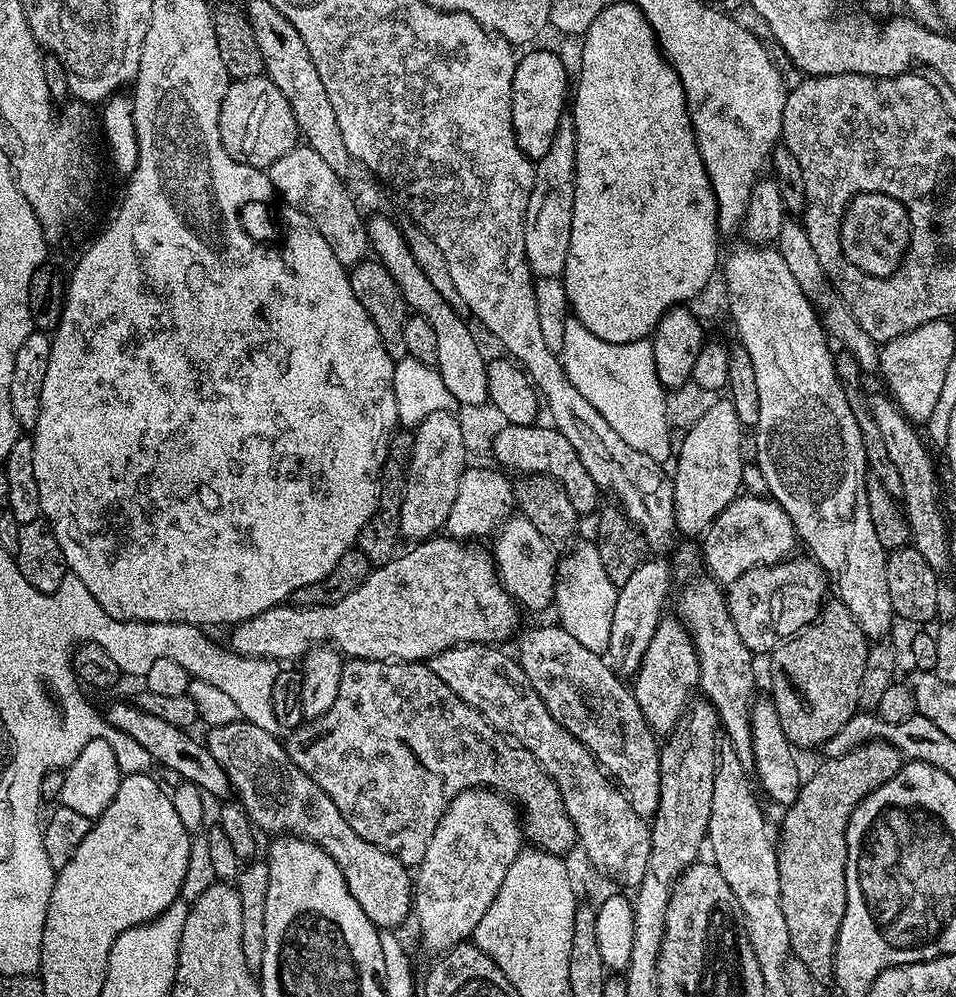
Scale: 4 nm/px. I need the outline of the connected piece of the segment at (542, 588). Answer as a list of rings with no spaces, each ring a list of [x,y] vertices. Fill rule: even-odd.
[[[513,514],[500,528],[496,536],[496,545],[490,548],[494,557],[496,571],[504,589],[512,595],[521,609],[529,608],[532,612],[540,612],[543,608],[551,609],[556,599],[556,570],[558,556],[553,545],[548,543],[542,534],[519,514]]]

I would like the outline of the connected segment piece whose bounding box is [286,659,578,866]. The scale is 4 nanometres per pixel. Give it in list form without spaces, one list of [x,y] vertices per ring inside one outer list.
[[[349,659],[345,663],[342,678],[338,682],[338,698],[334,698],[334,706],[330,706],[330,710],[326,710],[326,714],[321,720],[311,721],[307,726],[295,729],[289,736],[292,737],[286,740],[286,747],[290,758],[310,778],[314,778],[314,782],[318,782],[318,786],[322,786],[322,790],[328,795],[330,802],[334,802],[334,806],[338,806],[342,818],[346,818],[346,822],[350,822],[350,830],[354,830],[354,834],[358,834],[358,838],[366,838],[366,842],[374,842],[374,846],[394,854],[394,858],[398,858],[398,862],[403,864],[420,865],[426,854],[426,846],[430,846],[430,838],[434,838],[434,830],[438,830],[438,822],[442,822],[442,814],[446,814],[450,802],[454,802],[454,798],[458,798],[458,794],[471,788],[490,788],[493,792],[511,798],[522,813],[522,836],[529,845],[542,848],[546,852],[553,852],[555,856],[559,857],[563,857],[564,852],[570,851],[572,847],[574,849],[577,847],[576,827],[573,826],[566,814],[562,794],[558,794],[558,786],[552,781],[550,774],[546,774],[546,770],[542,770],[542,766],[536,761],[534,754],[530,754],[526,749],[509,740],[507,736],[497,732],[495,726],[482,713],[471,708],[466,702],[462,702],[462,698],[458,698],[458,694],[454,694],[454,690],[450,690],[450,686],[446,686],[446,682],[442,682],[442,678],[438,678],[438,674],[434,674],[427,663]]]

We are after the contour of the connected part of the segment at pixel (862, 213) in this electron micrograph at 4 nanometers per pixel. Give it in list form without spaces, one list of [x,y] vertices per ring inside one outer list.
[[[860,192],[844,211],[839,241],[843,256],[851,265],[872,277],[889,277],[904,259],[913,232],[908,211],[900,202],[881,192]]]

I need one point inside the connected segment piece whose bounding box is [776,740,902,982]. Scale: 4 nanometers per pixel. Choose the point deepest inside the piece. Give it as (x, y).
(811, 853)

